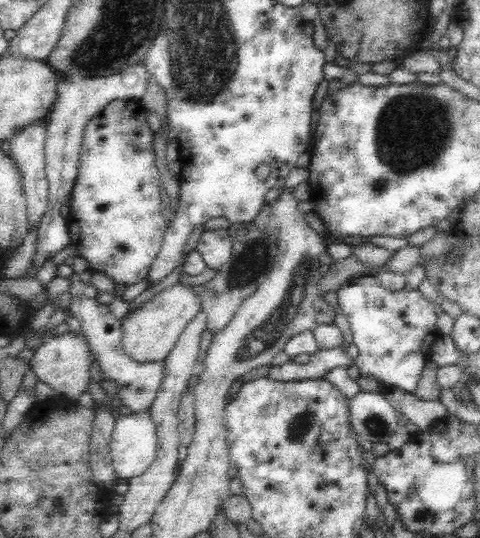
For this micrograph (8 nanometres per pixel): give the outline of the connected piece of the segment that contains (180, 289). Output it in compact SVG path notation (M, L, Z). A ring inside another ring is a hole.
M177 284L160 291L148 301L128 313L125 322L121 324L123 351L139 363L149 361L164 361L170 351L175 347L181 332L187 323L195 317L202 308L197 294L190 285Z

